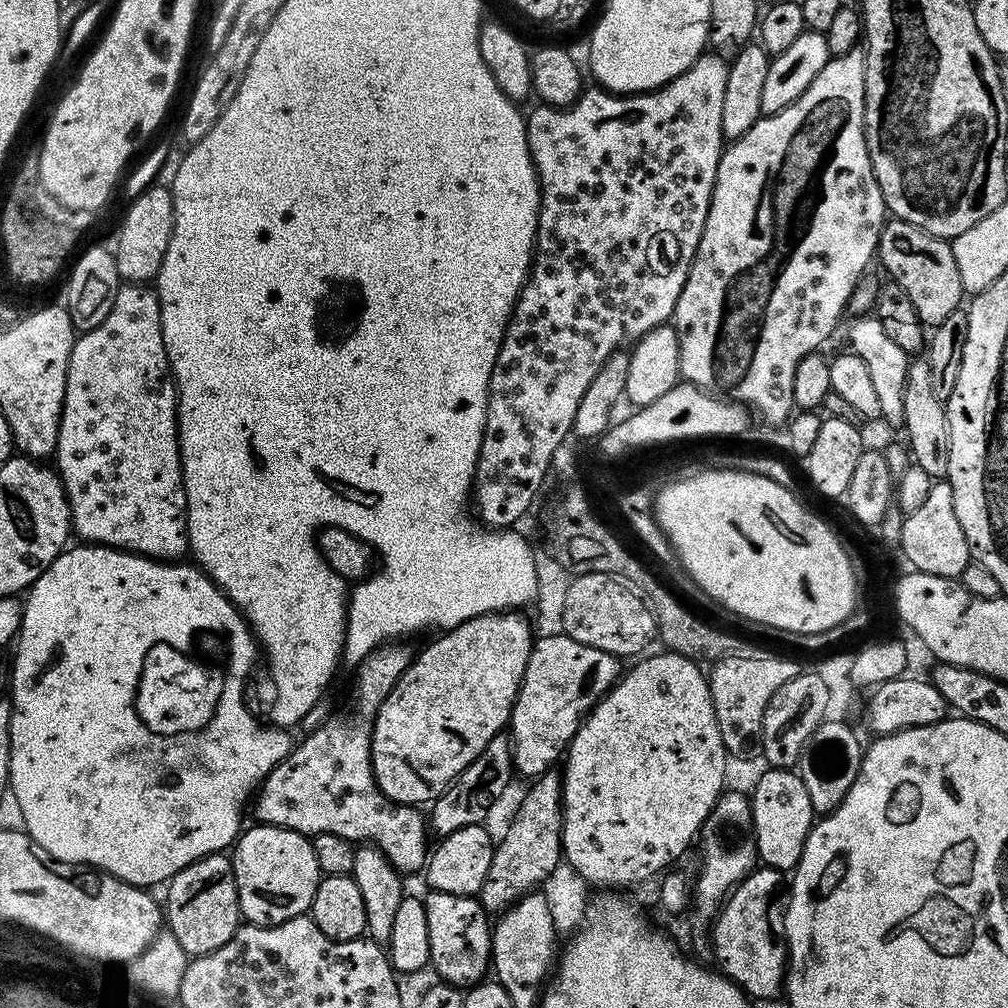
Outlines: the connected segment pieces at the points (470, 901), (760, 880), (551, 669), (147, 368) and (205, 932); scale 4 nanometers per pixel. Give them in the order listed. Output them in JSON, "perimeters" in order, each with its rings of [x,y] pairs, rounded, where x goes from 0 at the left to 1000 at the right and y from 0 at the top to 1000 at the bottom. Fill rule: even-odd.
{"perimeters":[[[[426,884],[420,890],[423,915],[427,919],[427,956],[438,973],[453,978],[475,976],[486,960],[488,921],[485,906],[472,889]]],[[[758,859],[743,865],[742,870],[726,882],[704,926],[708,952],[711,957],[714,955],[713,963],[750,994],[766,992],[770,987],[773,989],[778,979],[782,934],[778,931],[775,914],[771,912],[776,897],[770,894],[769,885],[774,880],[777,882],[779,877],[779,870],[771,861]]],[[[559,629],[540,631],[537,635],[535,632],[529,638],[506,715],[508,757],[515,769],[517,766],[523,772],[537,770],[561,749],[580,710],[615,674],[615,659],[601,645],[577,641],[577,637],[569,637],[569,633]]],[[[124,281],[113,296],[113,304],[109,308],[109,312],[105,312],[105,315],[101,315],[101,319],[97,323],[93,323],[93,327],[88,329],[80,329],[71,338],[71,350],[69,351],[69,359],[67,360],[67,370],[65,371],[65,391],[63,392],[63,406],[60,412],[60,426],[58,427],[58,438],[54,449],[54,460],[60,470],[60,475],[63,478],[63,489],[67,491],[67,505],[71,511],[71,528],[80,532],[80,537],[89,540],[101,540],[104,544],[121,544],[124,548],[136,548],[138,552],[147,552],[150,556],[162,556],[164,558],[175,558],[180,555],[179,552],[188,547],[187,542],[187,499],[185,498],[185,486],[183,485],[183,467],[179,461],[179,434],[175,424],[175,379],[171,376],[171,366],[167,364],[167,352],[165,351],[165,343],[161,335],[161,319],[159,318],[159,298],[155,295],[154,289],[150,285]]],[[[225,848],[201,849],[193,853],[173,867],[166,874],[166,881],[167,894],[164,892],[161,897],[165,921],[188,950],[208,946],[224,938],[224,935],[228,935],[228,931],[232,931],[232,927],[240,920],[234,865]]]]}

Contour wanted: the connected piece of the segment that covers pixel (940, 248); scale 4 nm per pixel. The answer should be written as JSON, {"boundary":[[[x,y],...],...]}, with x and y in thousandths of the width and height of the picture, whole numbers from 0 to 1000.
{"boundary":[[[882,217],[873,230],[871,262],[882,270],[884,281],[899,288],[899,296],[907,300],[907,308],[913,320],[918,323],[933,321],[948,306],[953,305],[952,297],[958,294],[954,284],[954,272],[950,272],[950,260],[946,260],[946,248],[941,239],[925,234],[900,222],[898,218]]]}

